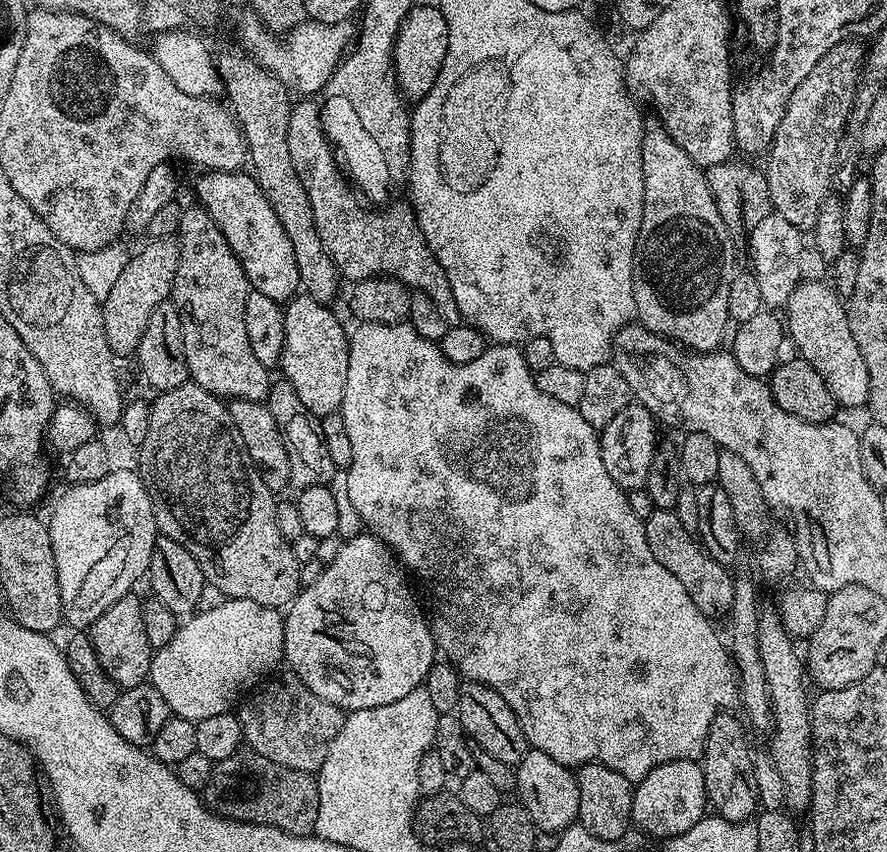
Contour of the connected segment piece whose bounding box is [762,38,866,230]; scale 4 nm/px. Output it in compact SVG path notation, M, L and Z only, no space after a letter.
M849 38L838 46L834 46L806 74L806 79L798 85L798 90L790 94L790 102L786 106L786 114L782 114L782 122L778 122L778 130L766 153L768 165L762 171L766 178L766 186L770 186L770 202L775 215L786 218L790 226L801 230L812 230L820 207L829 198L832 174L838 154L838 146L844 137L844 128L848 125L848 116L852 113L852 104L856 101L856 88L864 71L866 48L859 39Z

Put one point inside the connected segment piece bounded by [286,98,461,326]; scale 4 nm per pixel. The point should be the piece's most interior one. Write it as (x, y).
(363, 243)

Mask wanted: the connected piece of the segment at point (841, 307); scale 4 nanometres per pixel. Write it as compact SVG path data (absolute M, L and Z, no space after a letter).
M801 279L790 294L786 305L786 336L797 348L799 359L810 362L826 382L830 394L834 394L837 405L844 408L863 409L868 403L870 374L866 374L866 358L850 334L848 309L845 301L831 283L820 280Z

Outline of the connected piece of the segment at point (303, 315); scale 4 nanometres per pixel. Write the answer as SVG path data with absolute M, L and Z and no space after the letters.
M307 294L293 296L284 308L284 345L278 368L302 398L302 406L318 418L339 412L346 394L349 337L346 332L344 336L344 328L332 310Z

